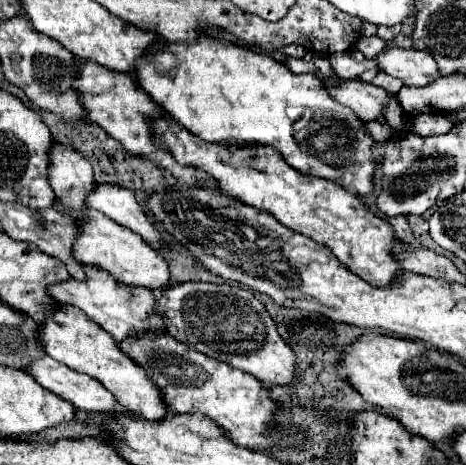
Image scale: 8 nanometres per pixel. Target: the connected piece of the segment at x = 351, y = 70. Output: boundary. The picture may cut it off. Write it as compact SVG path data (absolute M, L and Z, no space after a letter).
M338 53L338 55L332 55L330 57L330 65L332 65L332 71L338 73L340 77L344 79L352 79L352 77L358 77L362 71L366 69L378 69L378 63L374 63L374 59L364 59L362 63L350 59L348 53Z

